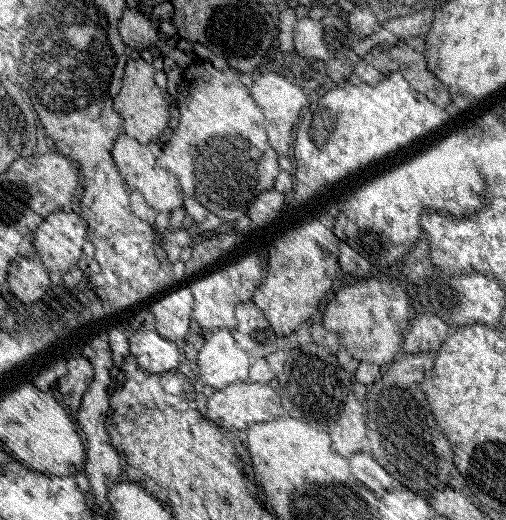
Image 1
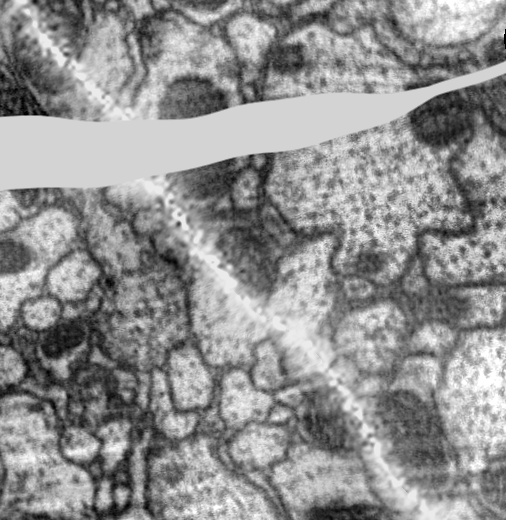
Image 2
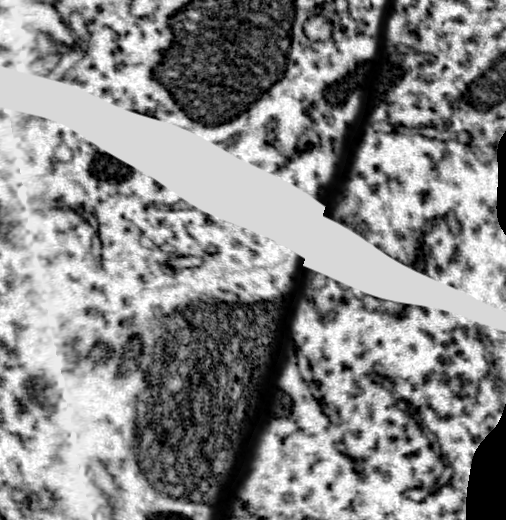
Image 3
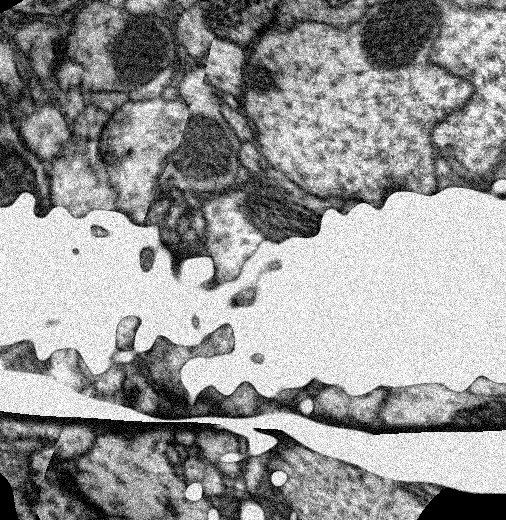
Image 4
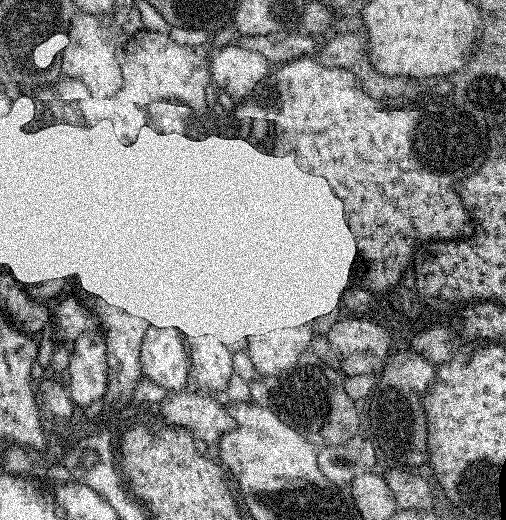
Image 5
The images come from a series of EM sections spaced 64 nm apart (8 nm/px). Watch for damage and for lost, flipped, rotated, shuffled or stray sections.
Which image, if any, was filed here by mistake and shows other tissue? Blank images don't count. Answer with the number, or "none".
3

